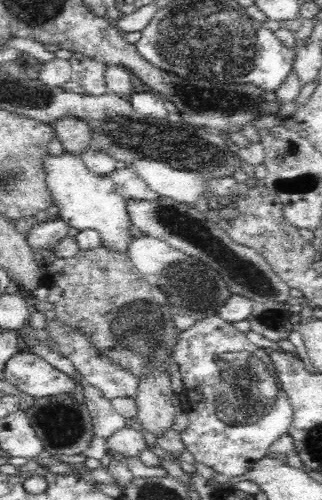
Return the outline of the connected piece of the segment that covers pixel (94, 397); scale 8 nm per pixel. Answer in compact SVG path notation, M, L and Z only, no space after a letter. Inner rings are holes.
M84 383L84 396L88 398L88 408L92 412L95 435L108 441L117 431L128 428L128 423L122 418L111 405L111 401L104 400L101 394L92 386Z

